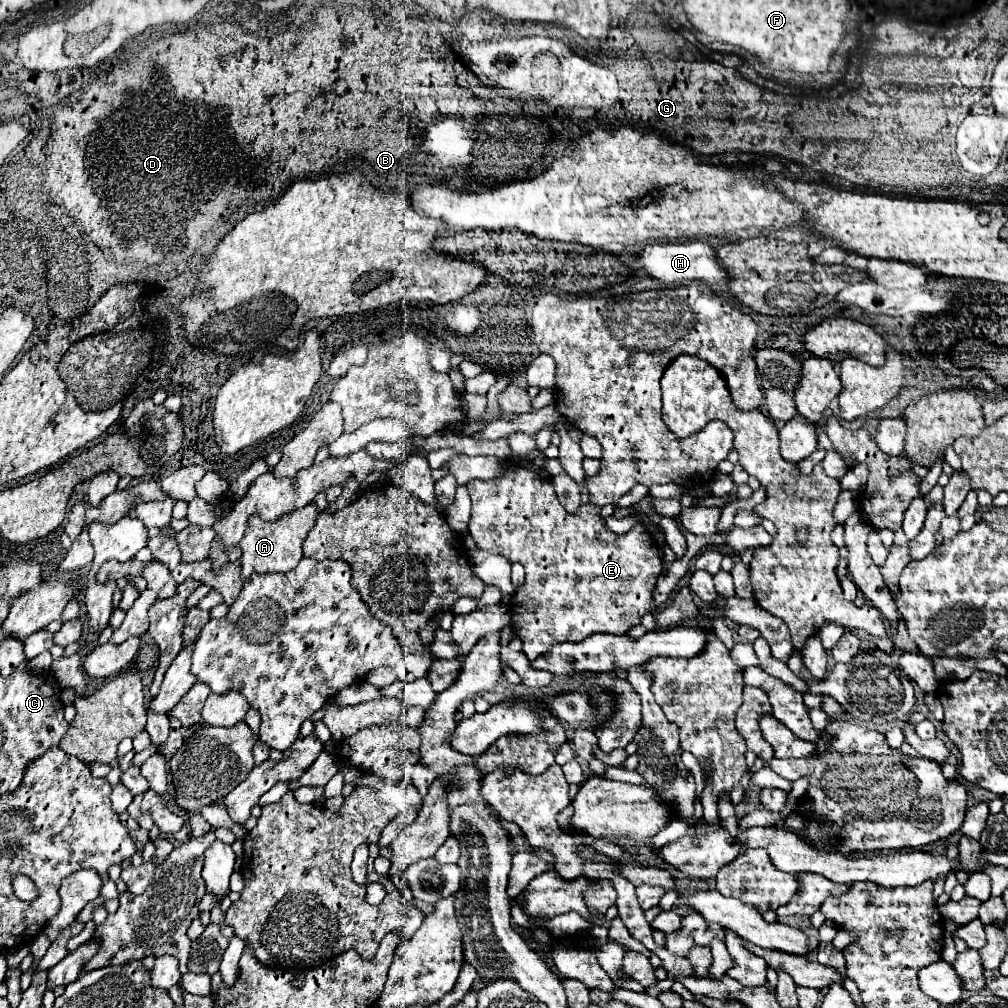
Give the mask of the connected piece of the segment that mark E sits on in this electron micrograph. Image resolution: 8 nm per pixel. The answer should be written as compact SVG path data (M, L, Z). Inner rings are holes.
M514 462L508 464L502 476L492 480L470 480L466 486L472 498L468 532L472 534L476 546L480 550L500 554L510 562L520 562L526 570L526 582L510 600L510 614L512 628L524 642L522 652L530 662L558 642L580 642L596 632L626 634L632 626L640 624L644 614L654 612L652 594L664 560L658 544L642 524L636 524L626 534L614 534L601 528L601 521L596 522L601 507L591 502L581 505L580 512L570 514L558 502L554 482L550 478L540 478L532 470Z

